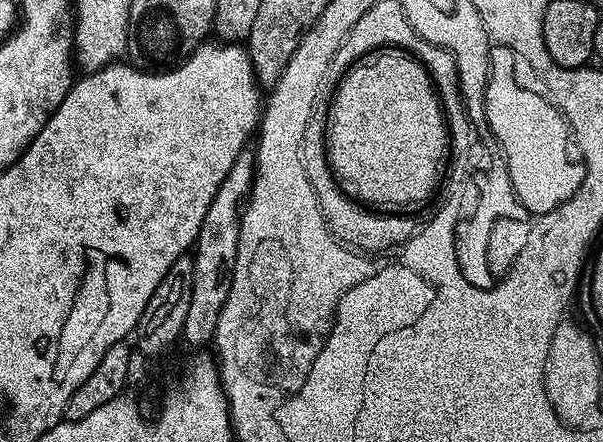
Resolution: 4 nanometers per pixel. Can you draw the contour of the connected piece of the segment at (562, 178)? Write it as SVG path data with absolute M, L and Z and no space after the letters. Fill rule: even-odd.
M490 47L487 82L489 121L494 131L497 131L497 136L500 136L507 153L507 170L513 176L512 191L529 200L538 200L542 209L550 212L577 193L585 177L585 166L575 156L573 161L573 156L569 153L571 133L561 111L540 91L537 93L524 88L517 81L513 64L515 65L515 57L509 49Z

